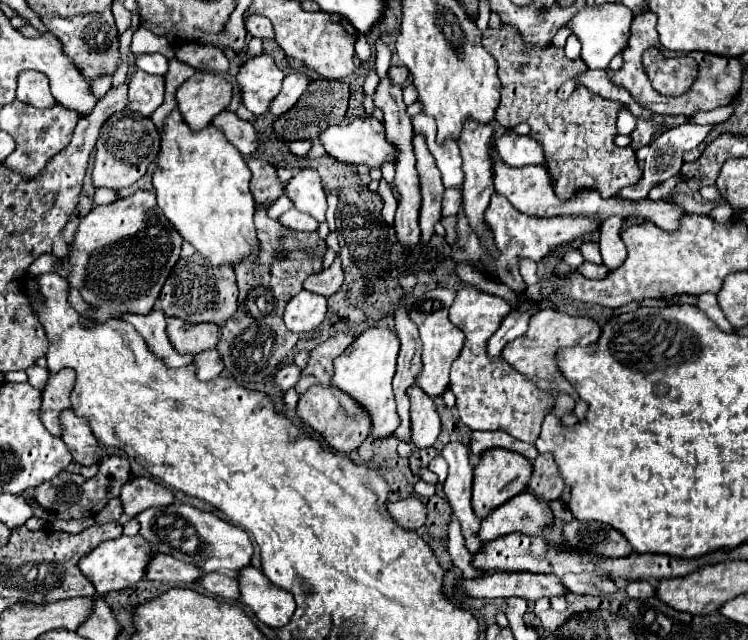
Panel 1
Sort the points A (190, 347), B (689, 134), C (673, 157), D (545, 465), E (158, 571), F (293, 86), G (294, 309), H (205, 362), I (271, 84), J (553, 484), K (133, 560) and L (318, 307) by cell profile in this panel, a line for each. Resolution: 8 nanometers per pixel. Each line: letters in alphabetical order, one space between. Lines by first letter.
A
B C
D J
E
F
G L
H
I
K

